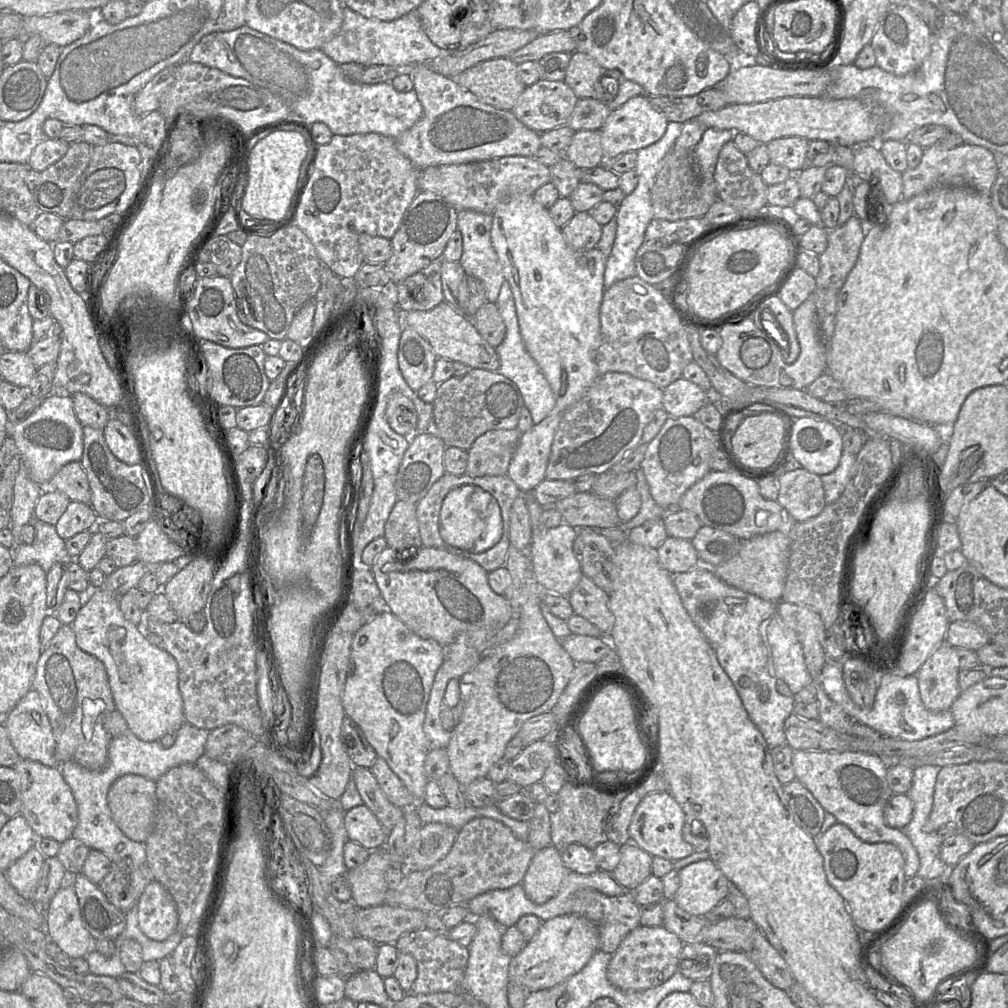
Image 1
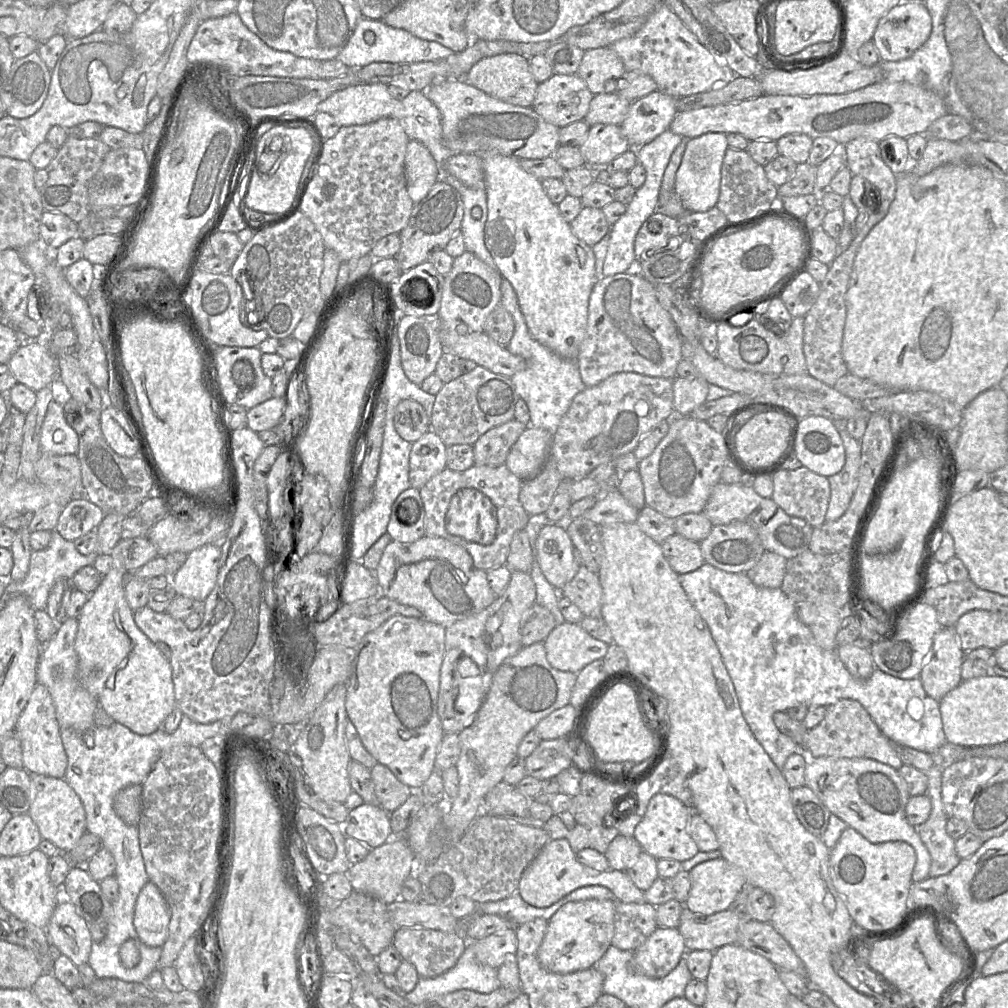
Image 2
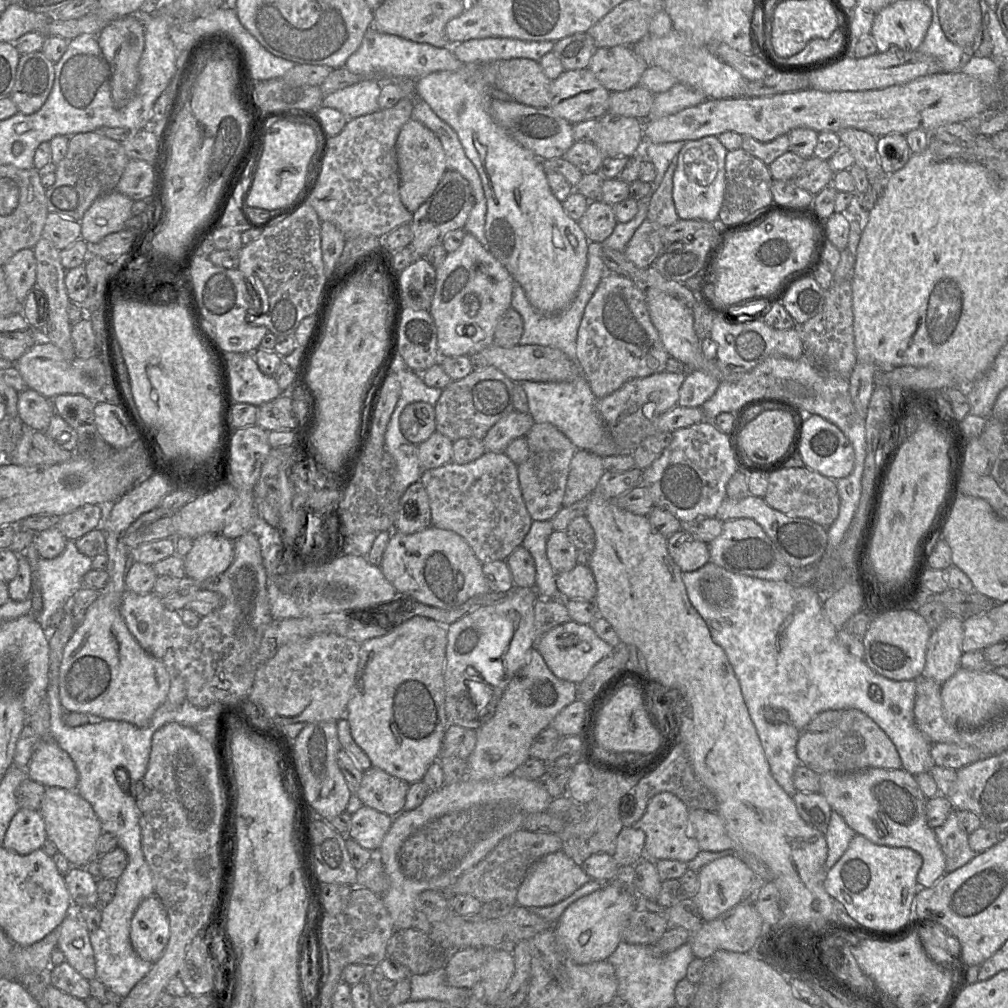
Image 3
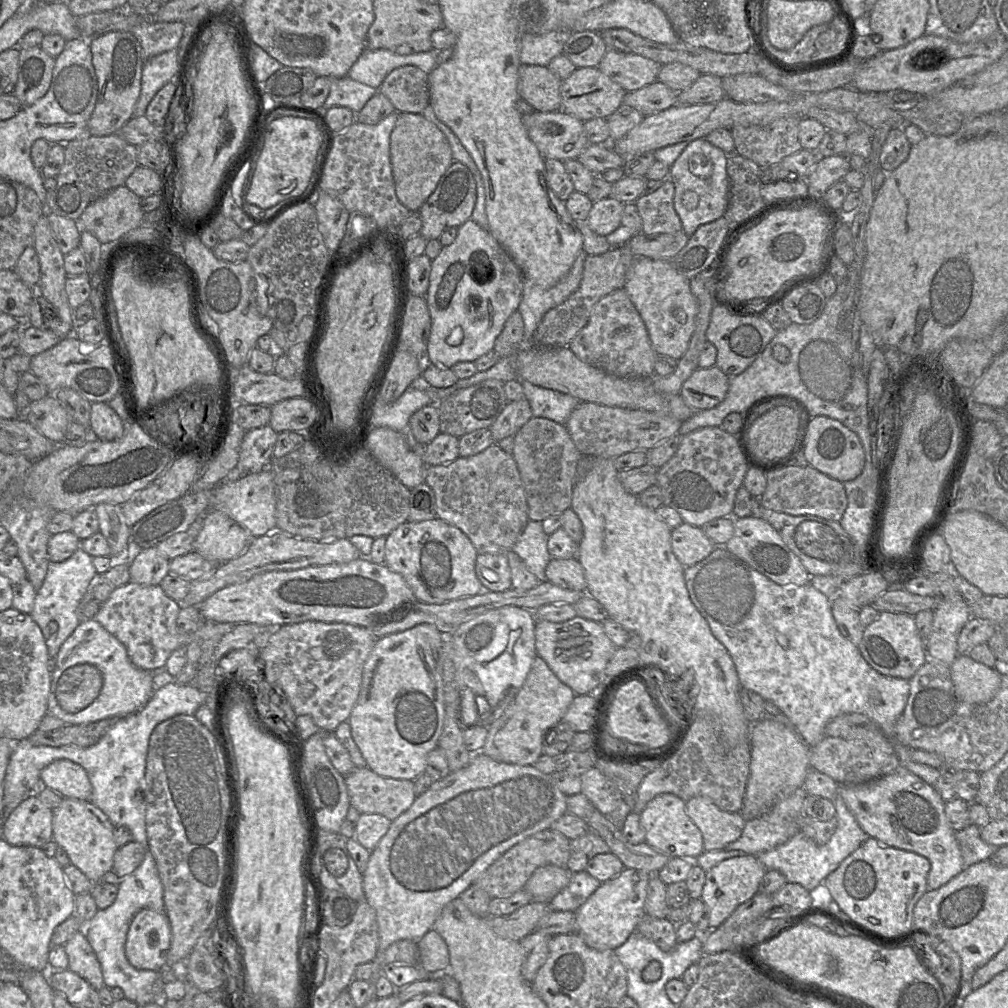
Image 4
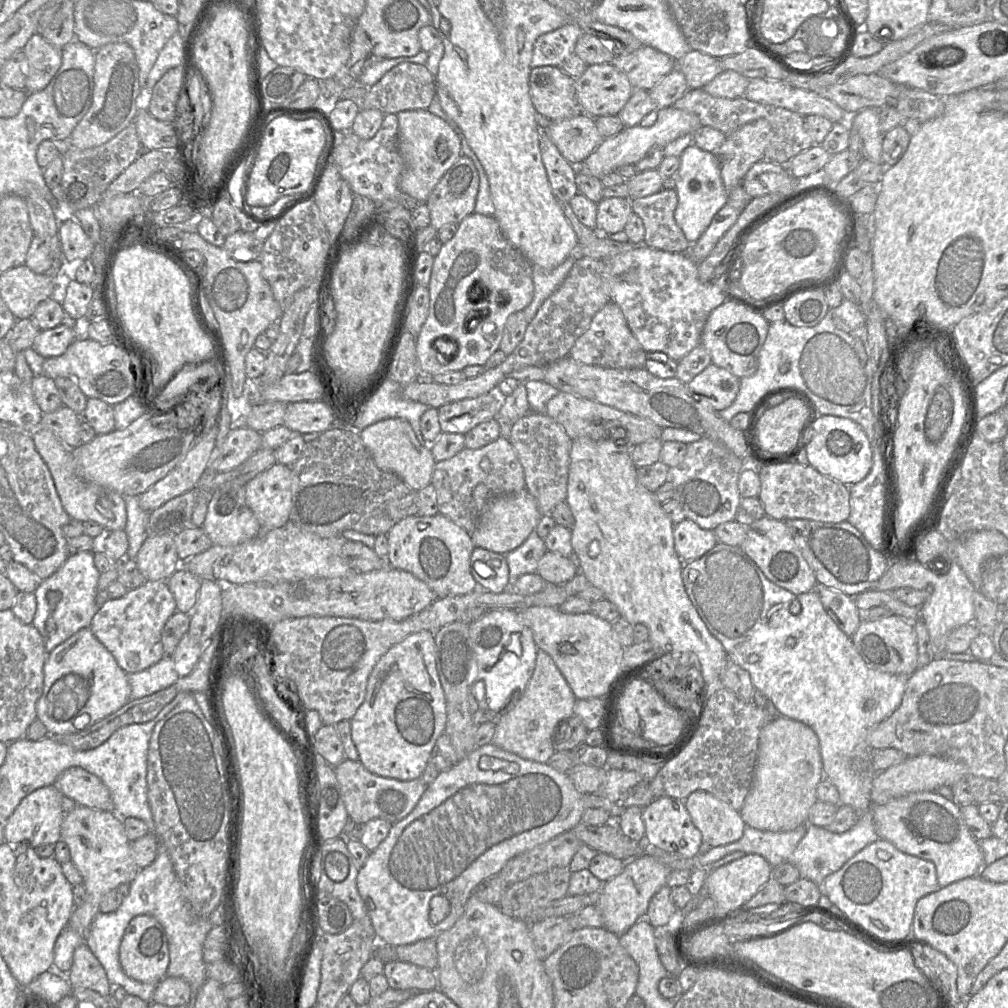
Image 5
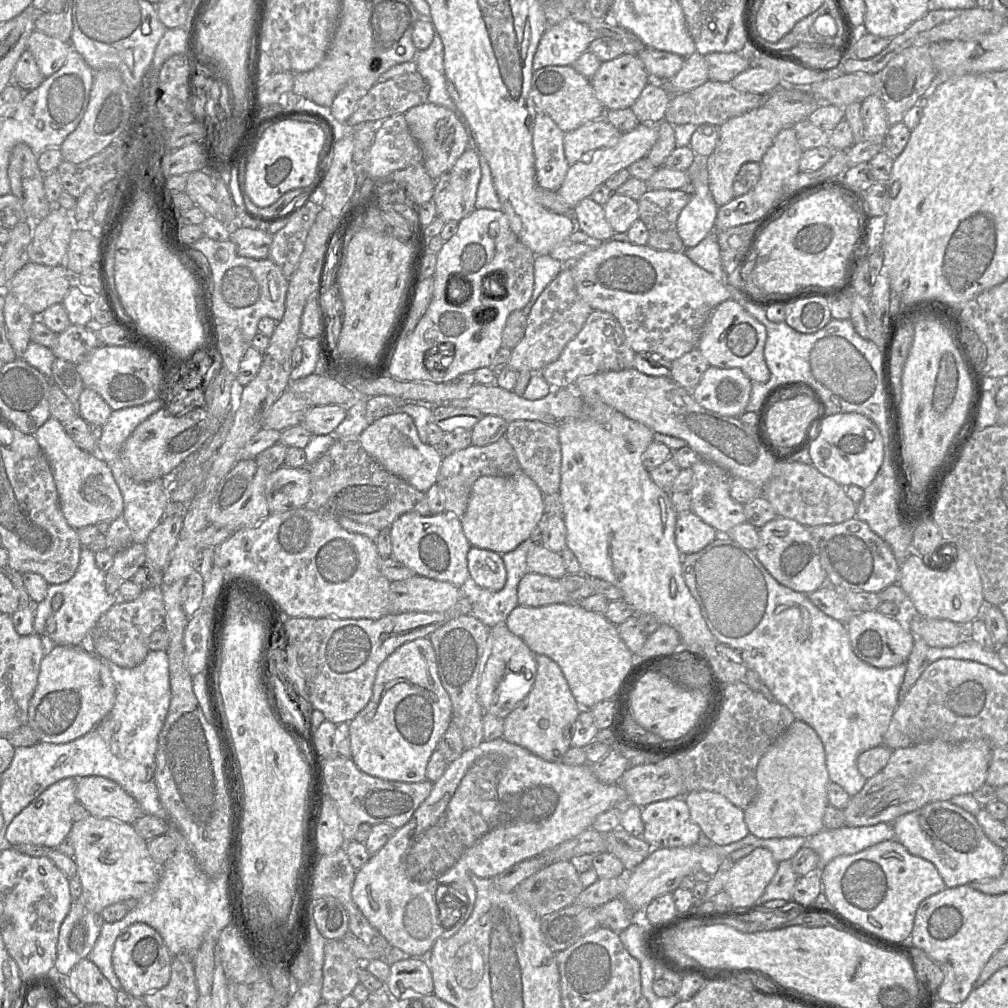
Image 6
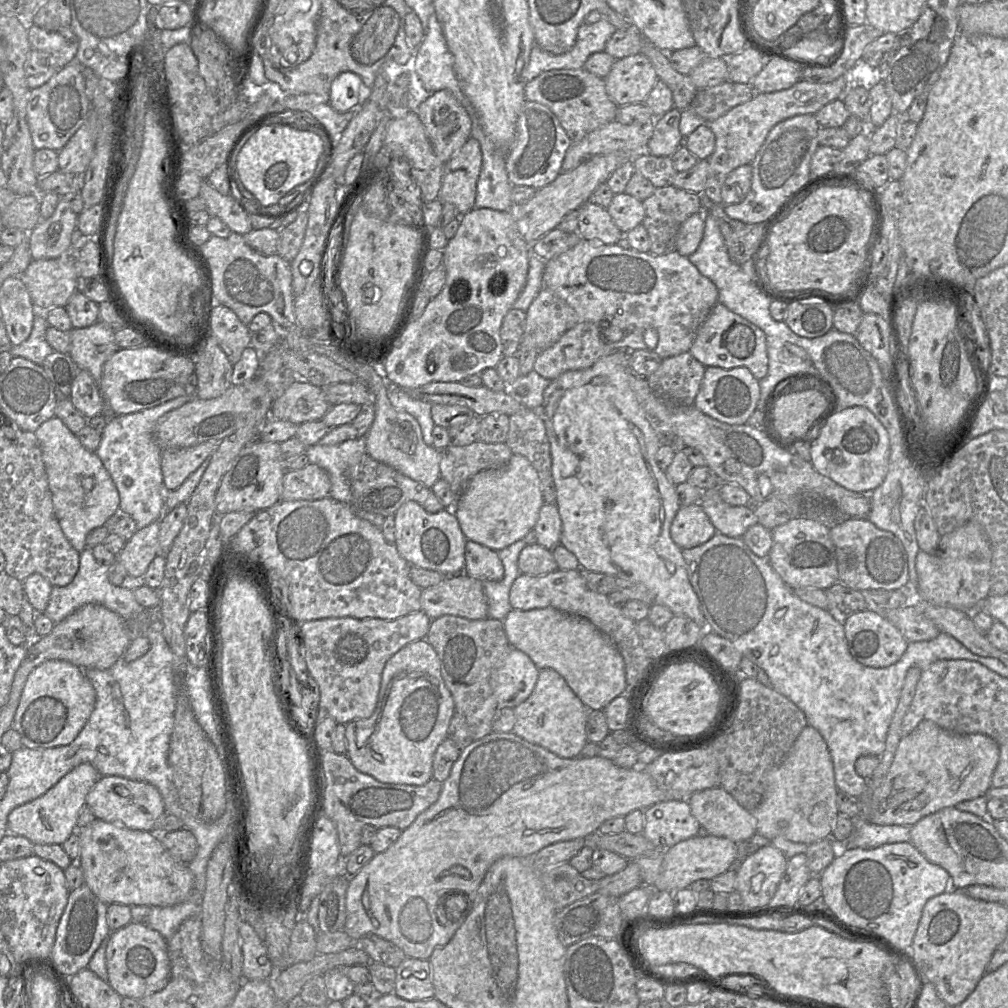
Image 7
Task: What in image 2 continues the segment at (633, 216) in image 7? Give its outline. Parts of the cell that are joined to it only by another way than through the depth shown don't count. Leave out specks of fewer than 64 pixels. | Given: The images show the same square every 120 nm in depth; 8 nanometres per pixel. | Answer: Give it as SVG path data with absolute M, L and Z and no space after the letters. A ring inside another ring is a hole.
M583 207L570 223L570 227L578 239L592 247L610 231L611 225L607 222L602 209Z

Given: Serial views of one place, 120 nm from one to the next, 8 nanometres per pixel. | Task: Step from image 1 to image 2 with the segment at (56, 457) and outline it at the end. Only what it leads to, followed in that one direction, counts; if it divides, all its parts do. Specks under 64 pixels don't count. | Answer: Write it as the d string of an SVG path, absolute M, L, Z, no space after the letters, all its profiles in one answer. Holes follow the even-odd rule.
M62 396L56 397L47 407L40 433L41 453L77 454L78 435L65 419L62 398Z

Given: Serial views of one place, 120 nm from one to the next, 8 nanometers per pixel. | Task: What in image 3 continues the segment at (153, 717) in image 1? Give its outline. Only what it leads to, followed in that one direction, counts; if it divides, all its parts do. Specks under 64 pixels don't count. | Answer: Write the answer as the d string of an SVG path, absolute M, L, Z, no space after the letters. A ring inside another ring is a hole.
M106 532L105 540L109 580L99 591L97 599L86 609L83 622L76 627L64 648L59 671L59 698L64 711L92 714L106 720L126 721L142 728L150 723L156 709L167 700L171 672L162 660L147 653L127 628L120 613L120 605L126 590L125 565L130 548L123 541L123 533Z

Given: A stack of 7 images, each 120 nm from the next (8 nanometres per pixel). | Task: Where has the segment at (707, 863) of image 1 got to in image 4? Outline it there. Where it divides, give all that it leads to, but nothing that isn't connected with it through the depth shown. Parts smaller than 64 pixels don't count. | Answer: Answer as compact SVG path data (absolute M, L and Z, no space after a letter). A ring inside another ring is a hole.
M743 855L726 859L706 872L706 880L701 900L709 908L709 929L720 926L742 903L758 893L766 868L753 855Z

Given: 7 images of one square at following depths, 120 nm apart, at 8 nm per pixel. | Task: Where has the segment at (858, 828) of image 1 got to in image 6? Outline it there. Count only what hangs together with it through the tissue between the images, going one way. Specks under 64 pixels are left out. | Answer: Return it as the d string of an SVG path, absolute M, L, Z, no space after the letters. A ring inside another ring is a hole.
M950 801L928 803L898 817L892 826L894 840L901 843L912 855L931 862L947 888L997 878L1007 863L1004 850L987 838L975 816Z

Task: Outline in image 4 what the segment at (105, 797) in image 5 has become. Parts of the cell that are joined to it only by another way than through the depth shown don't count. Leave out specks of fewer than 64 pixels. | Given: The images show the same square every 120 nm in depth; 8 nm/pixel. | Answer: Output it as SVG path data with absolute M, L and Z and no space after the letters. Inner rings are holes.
M68 759L52 761L40 772L41 786L45 786L59 793L64 798L79 800L91 800L92 784L86 770L80 765Z

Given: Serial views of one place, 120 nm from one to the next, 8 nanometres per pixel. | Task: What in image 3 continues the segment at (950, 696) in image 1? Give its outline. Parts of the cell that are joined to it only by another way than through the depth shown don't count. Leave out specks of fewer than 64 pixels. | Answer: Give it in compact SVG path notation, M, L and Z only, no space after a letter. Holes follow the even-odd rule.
M950 615L932 631L923 676L942 685L961 668L963 619Z

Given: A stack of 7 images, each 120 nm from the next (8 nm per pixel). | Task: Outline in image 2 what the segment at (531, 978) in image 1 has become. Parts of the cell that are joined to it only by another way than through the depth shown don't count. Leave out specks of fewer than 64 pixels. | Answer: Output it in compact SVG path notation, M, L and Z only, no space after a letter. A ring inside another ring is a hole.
M615 899L586 900L563 905L549 920L538 960L548 971L560 974L591 968L611 946Z

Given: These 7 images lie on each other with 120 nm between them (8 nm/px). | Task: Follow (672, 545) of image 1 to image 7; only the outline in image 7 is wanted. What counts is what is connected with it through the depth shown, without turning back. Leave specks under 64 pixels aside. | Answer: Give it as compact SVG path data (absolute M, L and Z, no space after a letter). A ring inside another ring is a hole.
M700 503L680 507L671 526L672 540L681 549L704 544L716 534L716 528Z

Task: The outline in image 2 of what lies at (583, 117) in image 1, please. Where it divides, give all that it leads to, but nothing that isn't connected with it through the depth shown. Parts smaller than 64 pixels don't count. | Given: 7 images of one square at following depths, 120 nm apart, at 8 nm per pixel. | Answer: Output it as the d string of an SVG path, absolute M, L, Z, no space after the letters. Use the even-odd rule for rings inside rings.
M616 93L594 95L584 121L591 127L595 124L620 125L626 118L631 102Z

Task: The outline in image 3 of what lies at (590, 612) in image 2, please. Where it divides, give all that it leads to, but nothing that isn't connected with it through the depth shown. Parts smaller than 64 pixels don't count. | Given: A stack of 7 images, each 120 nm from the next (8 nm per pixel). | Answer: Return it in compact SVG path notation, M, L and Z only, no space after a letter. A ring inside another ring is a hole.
M577 564L571 571L557 574L556 585L563 600L594 602L597 587L588 565Z

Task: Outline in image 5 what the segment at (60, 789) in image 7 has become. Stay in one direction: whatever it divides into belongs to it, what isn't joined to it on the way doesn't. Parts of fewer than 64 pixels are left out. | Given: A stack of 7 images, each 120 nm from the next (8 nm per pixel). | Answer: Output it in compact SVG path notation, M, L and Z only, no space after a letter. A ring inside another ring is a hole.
M48 785L27 795L4 823L4 842L26 843L32 848L42 844L55 845L60 840L61 824L65 813L61 806L63 794L56 786Z

